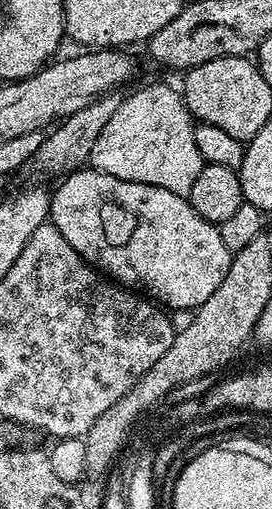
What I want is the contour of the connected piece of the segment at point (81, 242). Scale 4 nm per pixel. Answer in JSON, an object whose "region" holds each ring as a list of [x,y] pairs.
{"region":[[[91,168],[71,171],[63,181],[50,194],[50,222],[66,236],[70,248],[74,248],[89,266],[99,267],[109,279],[125,288],[143,292],[169,311],[195,311],[197,306],[214,296],[214,288],[222,284],[230,268],[233,251],[222,244],[219,229],[198,216],[185,195],[166,192],[166,188],[154,188],[150,184],[118,180],[118,176]]]}

